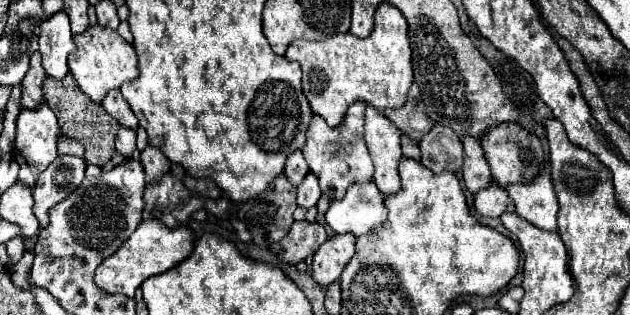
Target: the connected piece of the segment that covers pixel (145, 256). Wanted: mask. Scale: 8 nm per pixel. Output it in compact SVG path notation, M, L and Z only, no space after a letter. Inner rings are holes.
M145 220L145 222L141 222L137 226L133 236L129 240L125 240L123 246L115 254L105 258L97 266L97 270L95 270L95 284L101 290L109 292L109 294L123 292L125 296L133 298L135 290L141 286L143 280L147 280L149 276L167 272L175 264L185 260L193 252L193 242L195 242L195 238L193 238L191 230L185 228L185 226L171 230L165 224L161 224L159 220Z

